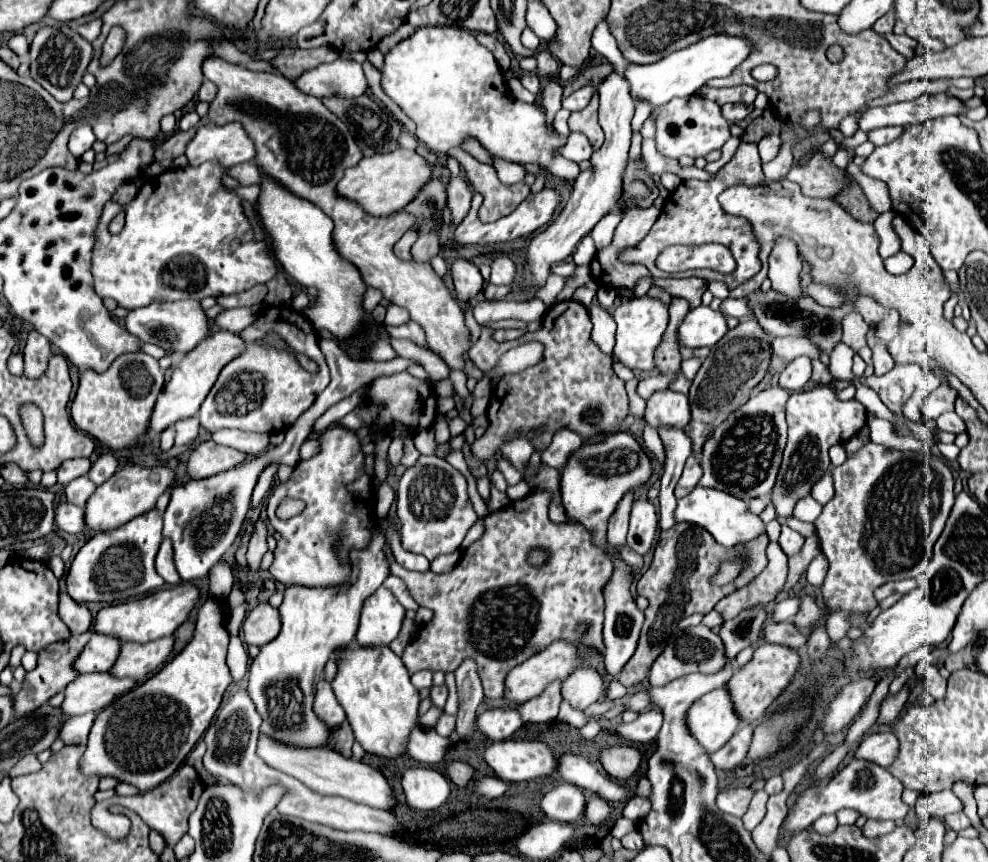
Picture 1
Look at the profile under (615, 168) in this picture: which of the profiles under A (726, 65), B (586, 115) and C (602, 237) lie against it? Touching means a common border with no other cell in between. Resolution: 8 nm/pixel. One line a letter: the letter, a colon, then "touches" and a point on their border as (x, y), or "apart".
A: touches (629, 88)
B: touches (598, 120)
C: touches (602, 217)

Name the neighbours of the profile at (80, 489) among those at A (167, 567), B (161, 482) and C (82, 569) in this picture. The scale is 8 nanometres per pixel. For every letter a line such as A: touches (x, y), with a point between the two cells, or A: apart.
A: apart
B: touches (90, 496)
C: apart

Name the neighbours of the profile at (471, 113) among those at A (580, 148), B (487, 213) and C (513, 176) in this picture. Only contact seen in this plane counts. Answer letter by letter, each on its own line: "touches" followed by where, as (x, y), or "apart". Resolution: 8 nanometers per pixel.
A: touches (563, 155)
B: touches (453, 147)
C: touches (508, 161)

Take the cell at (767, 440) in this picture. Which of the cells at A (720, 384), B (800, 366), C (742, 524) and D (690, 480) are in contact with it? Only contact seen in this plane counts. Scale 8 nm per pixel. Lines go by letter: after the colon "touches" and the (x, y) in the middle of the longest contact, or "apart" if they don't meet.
A: touches (720, 424)
B: touches (782, 387)
C: touches (723, 491)
D: touches (702, 471)

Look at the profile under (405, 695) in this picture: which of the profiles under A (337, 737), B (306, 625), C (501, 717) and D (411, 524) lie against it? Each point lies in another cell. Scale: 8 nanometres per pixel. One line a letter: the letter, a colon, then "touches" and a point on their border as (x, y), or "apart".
A: touches (350, 728)
B: touches (345, 649)
C: apart
D: apart

